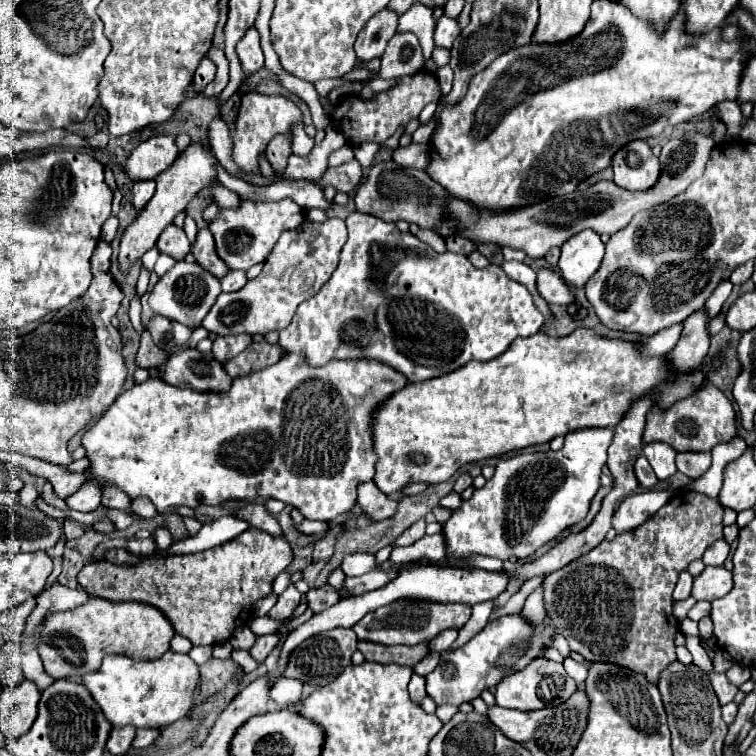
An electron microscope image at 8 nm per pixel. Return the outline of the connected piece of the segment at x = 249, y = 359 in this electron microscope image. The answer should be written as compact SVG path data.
M265 340L261 342L255 342L251 346L247 346L241 354L237 354L235 358L223 362L223 368L227 370L227 374L231 378L235 376L243 376L247 372L253 372L253 370L261 370L269 364L275 364L281 354L283 354L283 346L281 344L269 344Z

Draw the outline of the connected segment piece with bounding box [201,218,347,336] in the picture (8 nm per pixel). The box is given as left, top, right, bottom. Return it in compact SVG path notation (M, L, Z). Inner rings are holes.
M341 218L327 222L301 224L291 232L283 232L275 248L265 260L261 274L245 284L243 290L221 294L209 314L203 318L203 328L217 336L229 334L267 334L269 330L283 330L297 306L311 298L331 278L339 264L339 252L347 240L347 228Z

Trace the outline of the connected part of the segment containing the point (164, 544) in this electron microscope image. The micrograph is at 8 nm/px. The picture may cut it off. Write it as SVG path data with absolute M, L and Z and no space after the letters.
M163 526L155 530L153 540L155 540L155 546L159 546L159 550L167 550L167 548L171 548L171 544L173 544L173 538L171 538L169 530L163 528Z

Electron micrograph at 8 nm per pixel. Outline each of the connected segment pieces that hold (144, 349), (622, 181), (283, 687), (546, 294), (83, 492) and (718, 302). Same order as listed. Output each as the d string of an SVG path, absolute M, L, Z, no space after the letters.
M143 332L141 344L139 344L139 350L135 356L135 364L139 368L151 368L151 366L161 366L165 360L167 360L167 354L159 346L151 344L151 336L147 336Z
M635 140L623 146L613 158L615 184L625 190L649 190L661 174L659 158L653 156L645 140Z
M279 678L277 684L273 684L269 698L271 698L271 708L287 708L295 704L301 698L301 686L297 680L291 678Z
M545 266L537 272L537 292L547 304L559 304L565 306L569 302L575 302L575 294L563 284L563 280L557 276L557 272L551 266Z
M95 482L83 484L83 488L79 488L75 494L65 498L67 506L71 510L77 510L77 512L93 512L93 510L97 510L99 500L101 500L101 490L95 486Z
M728 279L719 283L713 294L705 303L705 310L710 319L714 318L721 311L722 306L731 294L732 289L733 284Z

